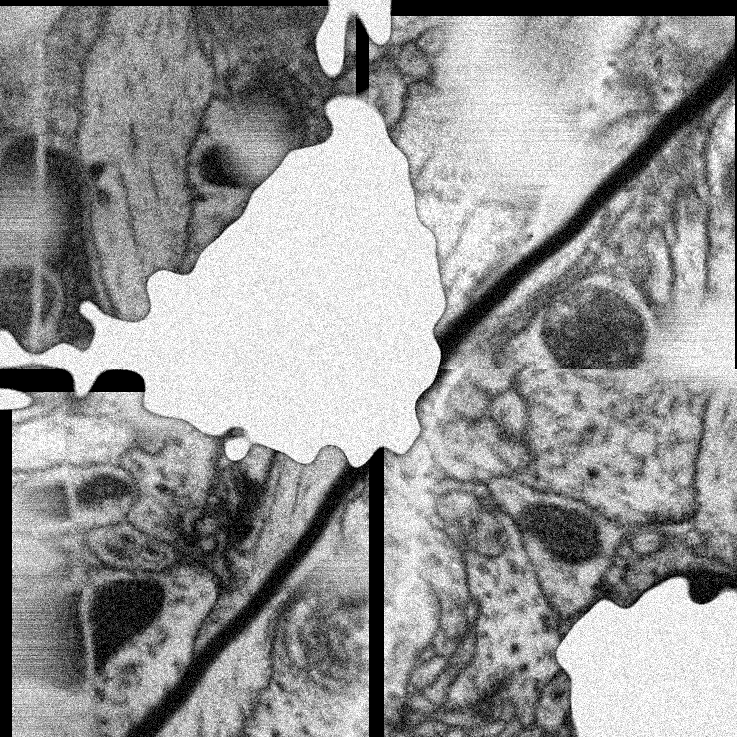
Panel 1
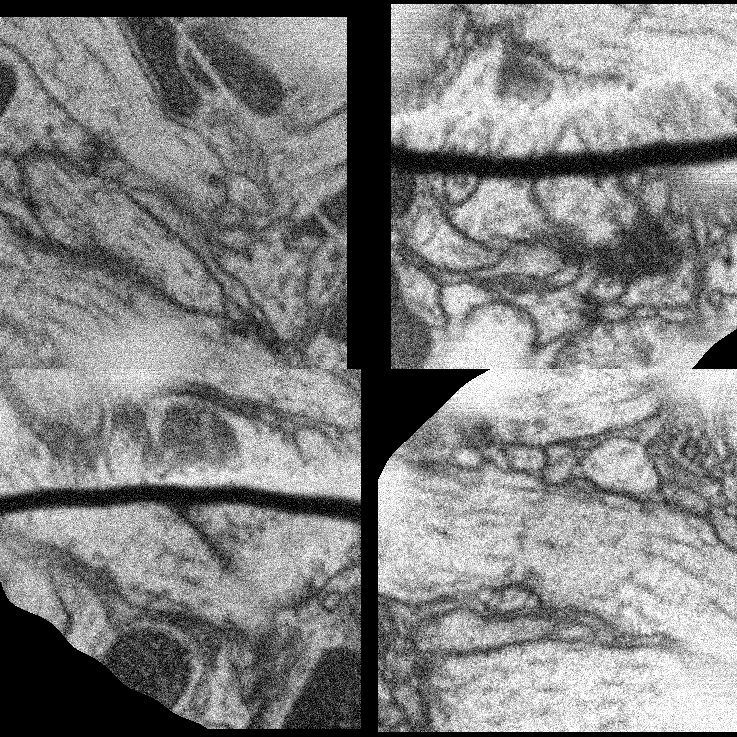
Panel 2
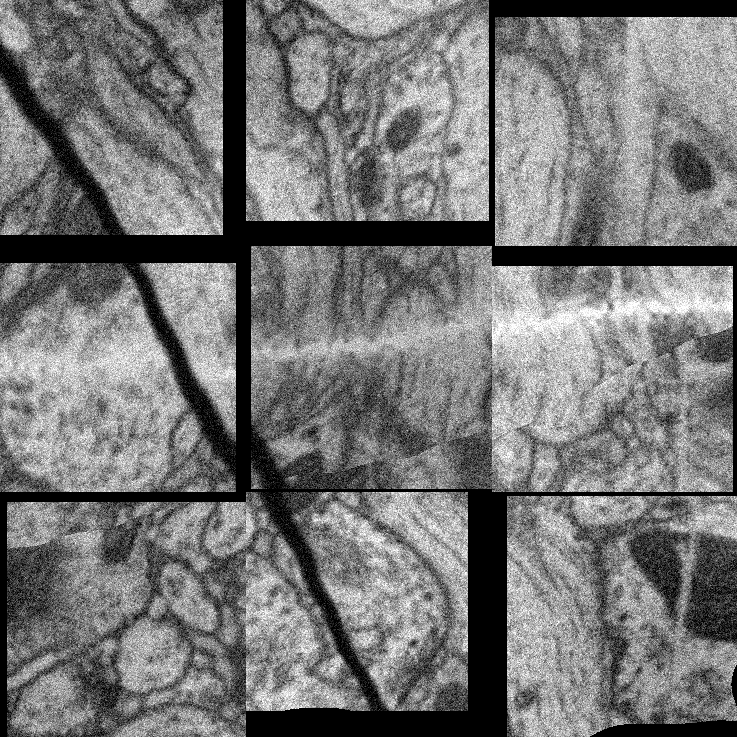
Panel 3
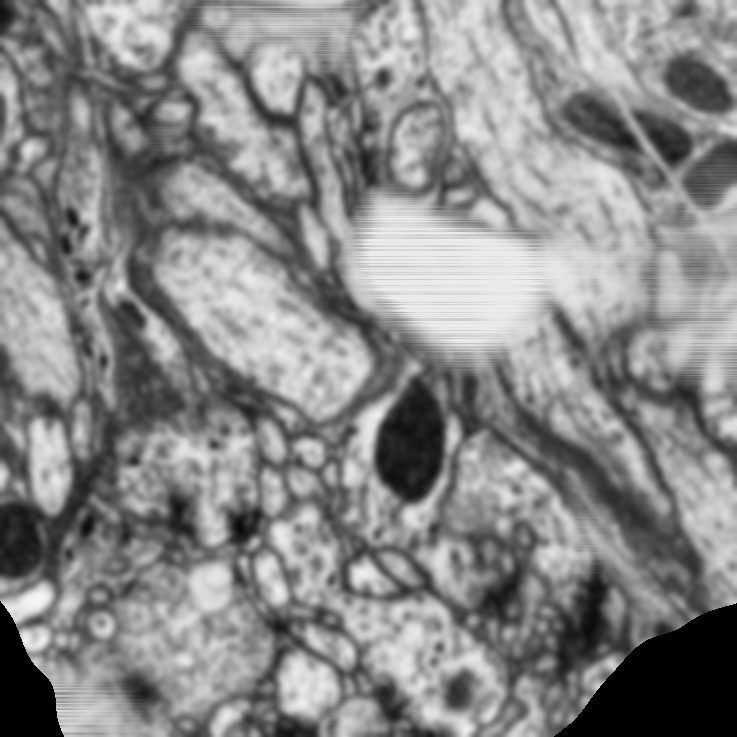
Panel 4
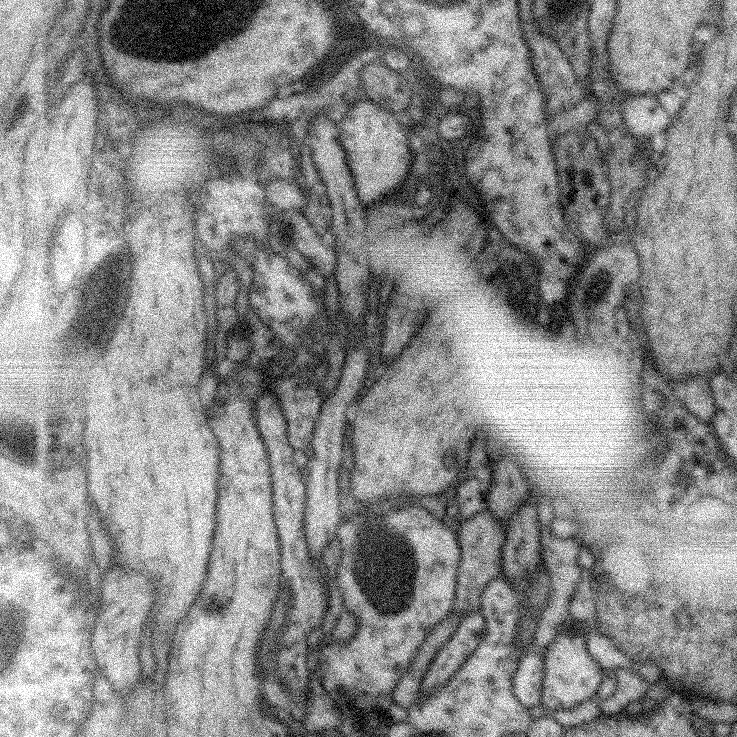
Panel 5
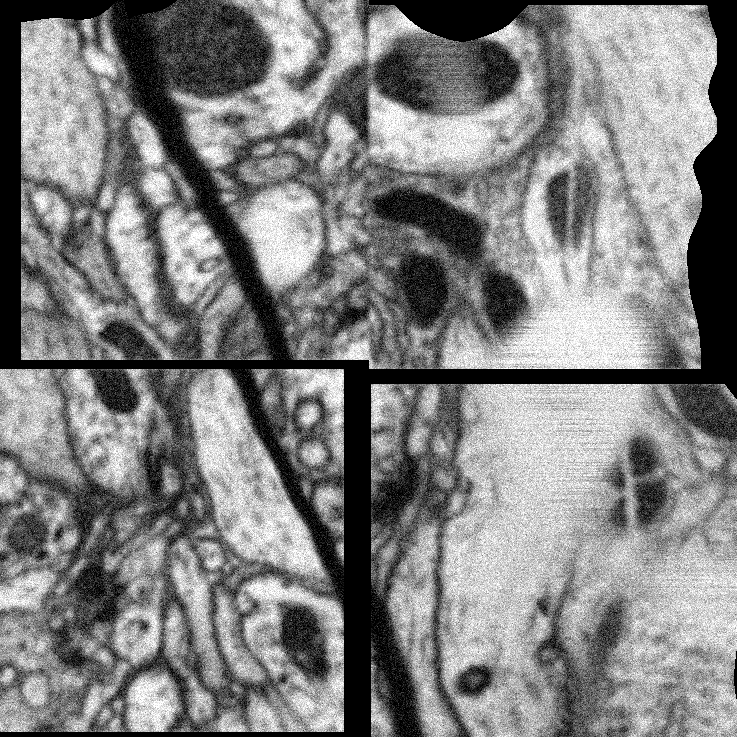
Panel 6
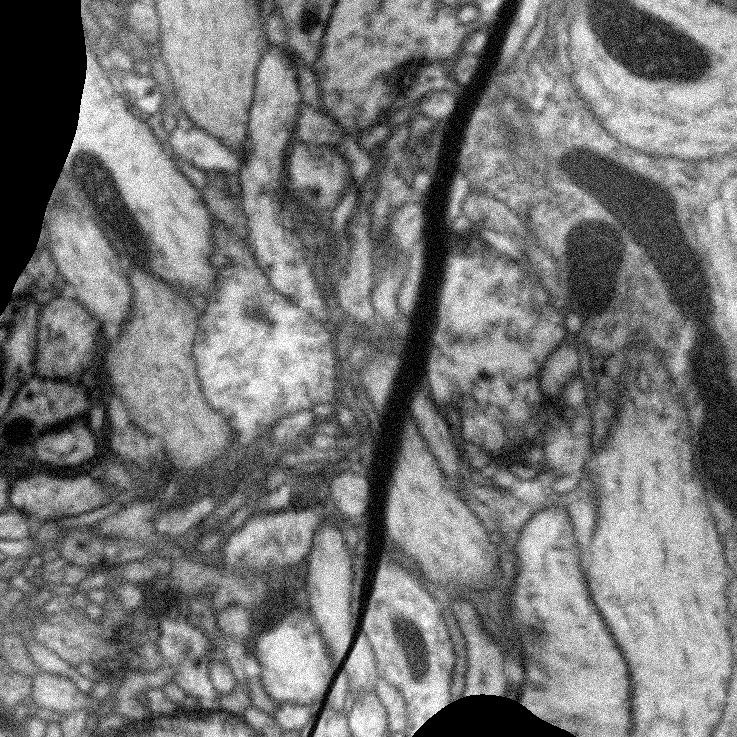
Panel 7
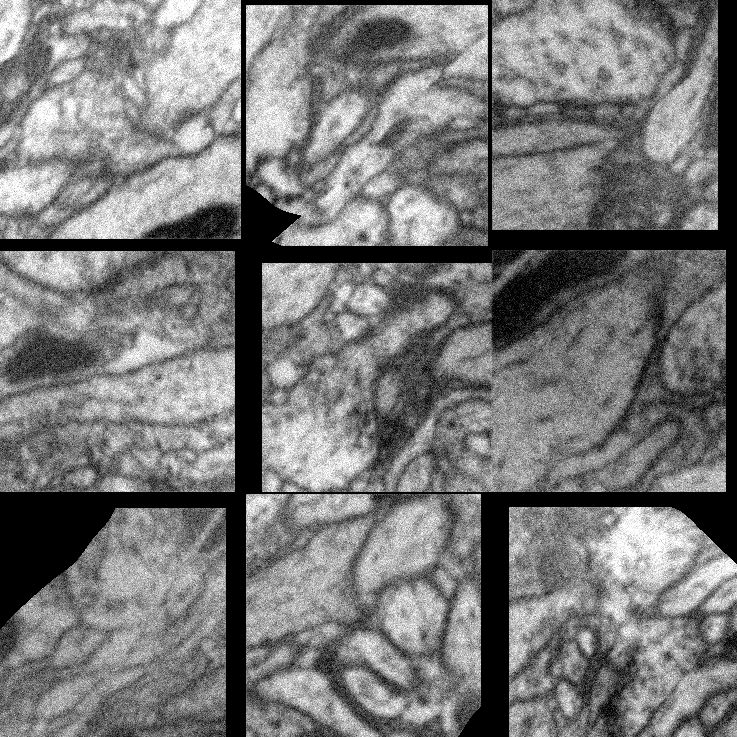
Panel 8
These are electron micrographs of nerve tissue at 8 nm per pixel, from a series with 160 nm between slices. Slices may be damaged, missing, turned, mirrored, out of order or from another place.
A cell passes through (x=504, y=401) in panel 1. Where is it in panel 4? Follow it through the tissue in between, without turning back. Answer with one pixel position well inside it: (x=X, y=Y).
(x=276, y=500)

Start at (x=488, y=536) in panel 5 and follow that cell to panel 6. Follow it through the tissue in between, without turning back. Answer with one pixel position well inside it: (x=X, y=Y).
(x=240, y=664)

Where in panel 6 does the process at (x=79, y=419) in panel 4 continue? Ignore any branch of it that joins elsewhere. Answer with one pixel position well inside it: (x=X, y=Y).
(x=8, y=483)

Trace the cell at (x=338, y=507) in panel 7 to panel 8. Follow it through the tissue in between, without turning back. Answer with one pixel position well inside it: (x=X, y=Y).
(x=367, y=300)

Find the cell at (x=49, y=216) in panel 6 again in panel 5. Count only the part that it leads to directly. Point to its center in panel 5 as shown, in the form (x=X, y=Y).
(x=642, y=116)

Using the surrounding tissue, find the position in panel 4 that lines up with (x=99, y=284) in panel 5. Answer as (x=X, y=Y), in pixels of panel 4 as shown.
(x=556, y=104)

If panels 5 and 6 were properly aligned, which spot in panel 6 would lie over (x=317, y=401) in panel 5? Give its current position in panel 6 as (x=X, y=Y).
(x=310, y=472)

